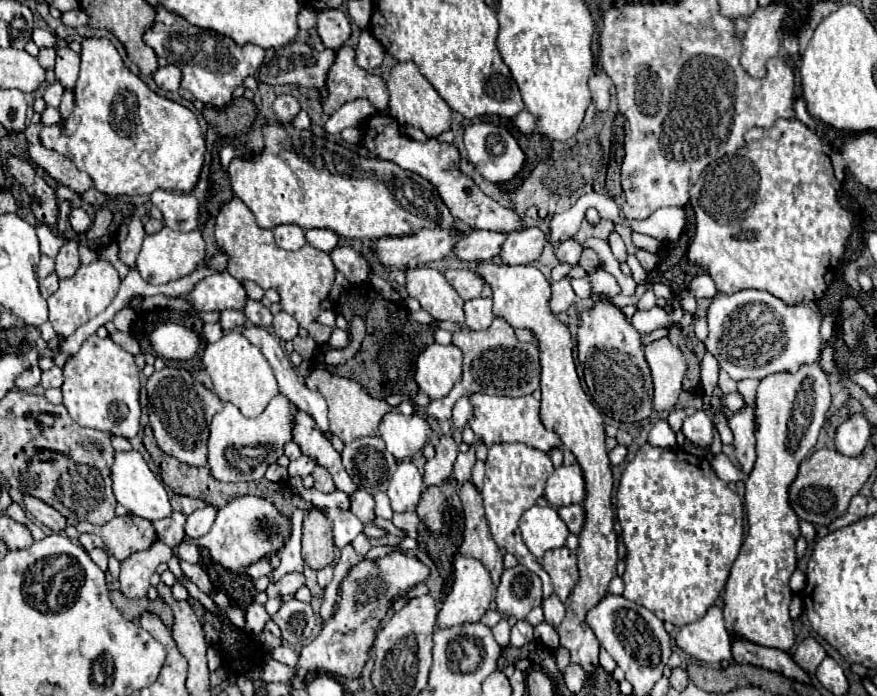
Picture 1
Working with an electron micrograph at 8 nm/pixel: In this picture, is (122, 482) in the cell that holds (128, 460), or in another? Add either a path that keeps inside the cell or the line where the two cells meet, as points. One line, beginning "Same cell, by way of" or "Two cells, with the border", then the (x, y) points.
Same cell, by way of (125, 471)

